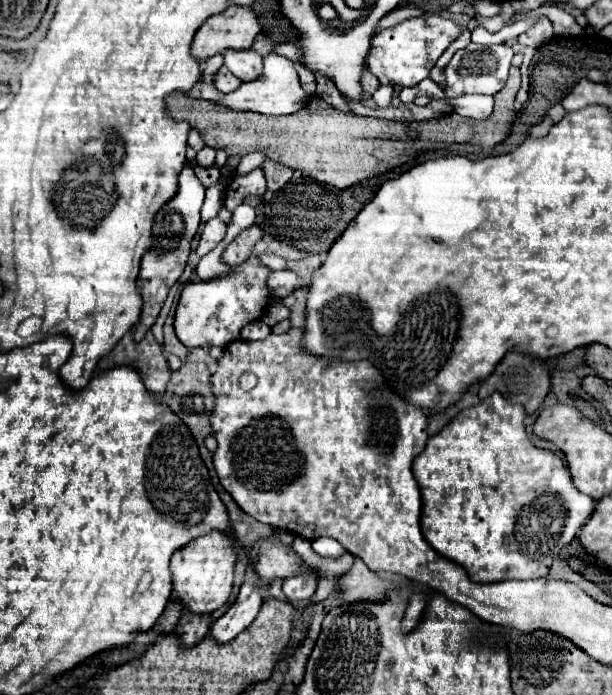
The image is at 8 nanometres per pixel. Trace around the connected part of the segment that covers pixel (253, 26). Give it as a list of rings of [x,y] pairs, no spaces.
[[[230,4],[224,12],[210,16],[198,28],[192,54],[198,60],[206,60],[214,54],[222,54],[224,48],[250,48],[260,32],[258,14],[250,6]]]

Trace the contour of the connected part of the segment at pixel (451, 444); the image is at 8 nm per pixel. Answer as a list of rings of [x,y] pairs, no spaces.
[[[495,392],[490,396],[490,400],[486,404],[474,404],[464,408],[462,412],[458,412],[438,434],[430,436],[426,442],[426,448],[414,458],[414,478],[420,486],[422,492],[422,534],[428,540],[428,544],[440,552],[444,558],[460,564],[468,576],[476,582],[500,582],[500,580],[528,580],[528,578],[542,578],[548,574],[552,560],[560,554],[562,546],[566,546],[578,532],[578,528],[588,520],[588,516],[594,512],[594,500],[588,494],[582,494],[574,482],[570,472],[566,470],[562,458],[552,452],[552,450],[544,450],[544,448],[536,448],[528,436],[526,436],[526,410],[520,404],[510,404],[506,398],[501,404],[500,398],[502,395]]]

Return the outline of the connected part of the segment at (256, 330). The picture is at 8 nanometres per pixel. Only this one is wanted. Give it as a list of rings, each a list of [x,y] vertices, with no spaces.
[[[256,320],[256,322],[250,322],[248,326],[242,328],[242,338],[244,340],[264,340],[272,334],[272,328],[268,324],[264,324],[262,320]]]

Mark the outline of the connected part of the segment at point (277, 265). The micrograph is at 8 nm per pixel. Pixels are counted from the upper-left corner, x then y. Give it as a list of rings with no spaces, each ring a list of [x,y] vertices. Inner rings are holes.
[[[256,254],[257,258],[272,270],[284,270],[287,268],[287,261],[273,254]]]

